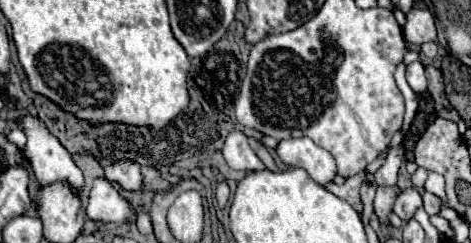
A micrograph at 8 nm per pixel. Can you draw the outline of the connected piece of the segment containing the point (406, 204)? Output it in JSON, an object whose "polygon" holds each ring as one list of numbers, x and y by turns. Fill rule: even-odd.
{"polygon":[[407,187,407,189,403,189,401,195,397,197,393,211,395,211,403,221,409,221,409,219,413,219,415,211,417,211,419,207,423,207,423,201,421,201,419,191,417,191,415,187]]}

